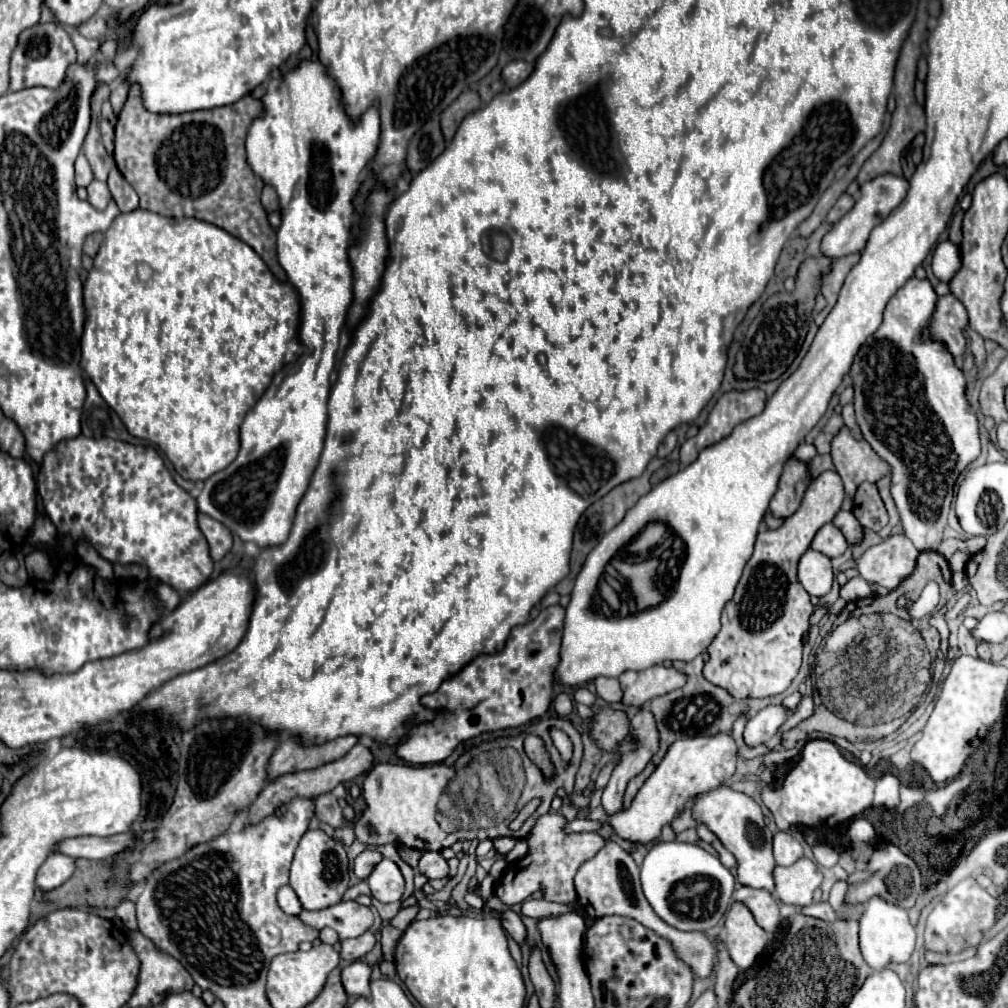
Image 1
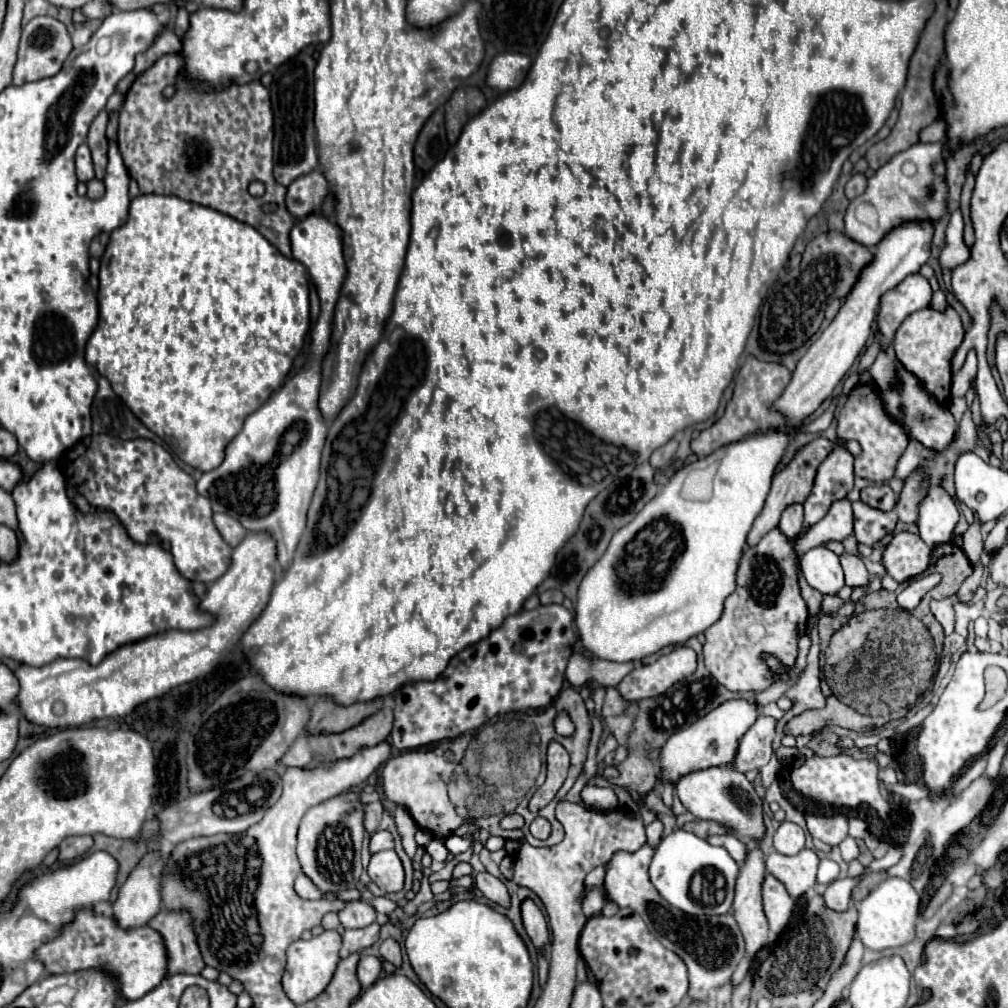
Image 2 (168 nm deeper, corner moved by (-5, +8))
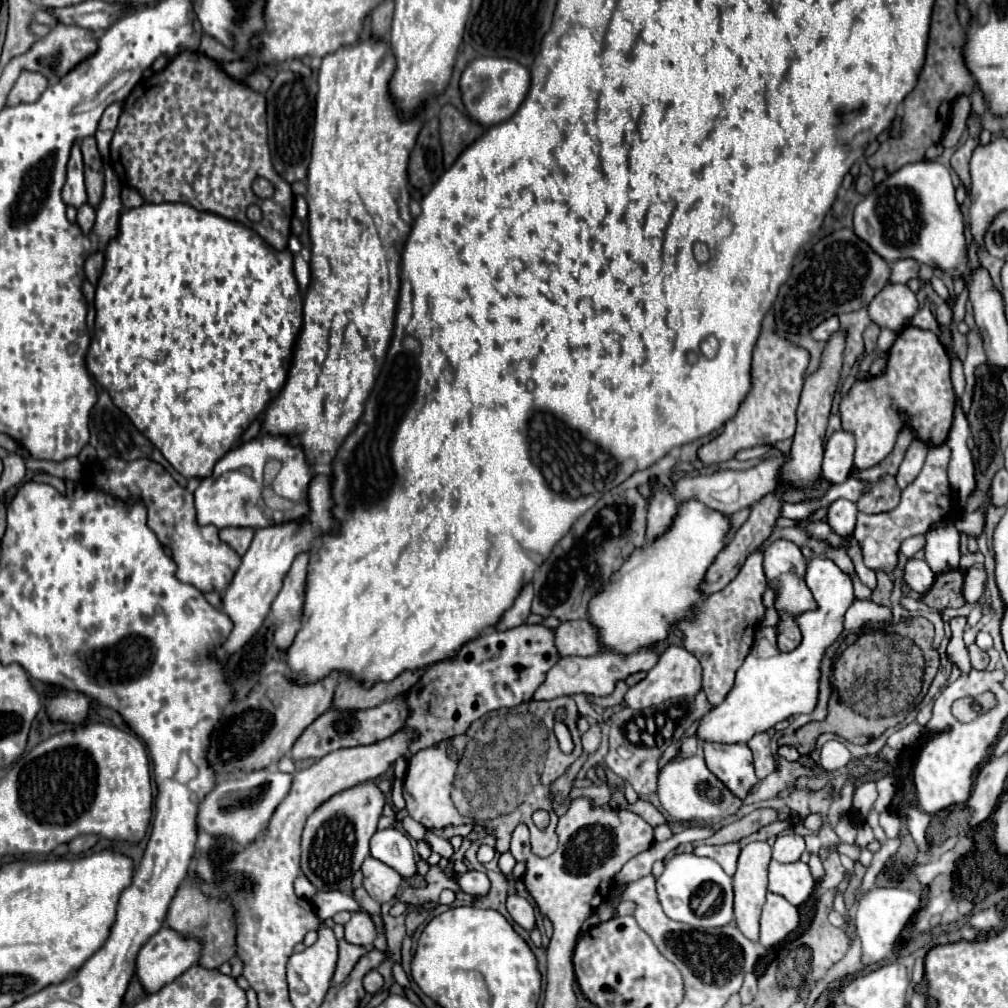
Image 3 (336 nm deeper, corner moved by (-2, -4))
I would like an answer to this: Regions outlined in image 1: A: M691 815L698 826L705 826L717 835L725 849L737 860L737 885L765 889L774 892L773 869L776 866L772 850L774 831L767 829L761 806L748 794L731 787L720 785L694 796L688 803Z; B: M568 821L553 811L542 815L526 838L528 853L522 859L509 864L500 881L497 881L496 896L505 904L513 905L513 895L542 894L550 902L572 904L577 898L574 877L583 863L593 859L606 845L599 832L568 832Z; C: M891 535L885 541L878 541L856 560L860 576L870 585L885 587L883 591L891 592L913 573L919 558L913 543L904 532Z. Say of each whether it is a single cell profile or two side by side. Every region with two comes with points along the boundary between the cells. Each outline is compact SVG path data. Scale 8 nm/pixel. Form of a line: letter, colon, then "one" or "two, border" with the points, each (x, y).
A: one
B: one
C: one

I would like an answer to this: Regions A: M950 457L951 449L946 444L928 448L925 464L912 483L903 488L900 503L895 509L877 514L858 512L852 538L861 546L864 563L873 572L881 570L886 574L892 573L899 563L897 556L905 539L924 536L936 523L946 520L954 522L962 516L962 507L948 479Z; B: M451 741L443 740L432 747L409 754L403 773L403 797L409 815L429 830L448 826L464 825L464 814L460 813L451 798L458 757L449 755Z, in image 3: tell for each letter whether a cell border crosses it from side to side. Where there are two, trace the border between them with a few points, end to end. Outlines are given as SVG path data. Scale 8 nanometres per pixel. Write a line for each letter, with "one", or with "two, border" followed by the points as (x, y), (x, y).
A: one
B: one

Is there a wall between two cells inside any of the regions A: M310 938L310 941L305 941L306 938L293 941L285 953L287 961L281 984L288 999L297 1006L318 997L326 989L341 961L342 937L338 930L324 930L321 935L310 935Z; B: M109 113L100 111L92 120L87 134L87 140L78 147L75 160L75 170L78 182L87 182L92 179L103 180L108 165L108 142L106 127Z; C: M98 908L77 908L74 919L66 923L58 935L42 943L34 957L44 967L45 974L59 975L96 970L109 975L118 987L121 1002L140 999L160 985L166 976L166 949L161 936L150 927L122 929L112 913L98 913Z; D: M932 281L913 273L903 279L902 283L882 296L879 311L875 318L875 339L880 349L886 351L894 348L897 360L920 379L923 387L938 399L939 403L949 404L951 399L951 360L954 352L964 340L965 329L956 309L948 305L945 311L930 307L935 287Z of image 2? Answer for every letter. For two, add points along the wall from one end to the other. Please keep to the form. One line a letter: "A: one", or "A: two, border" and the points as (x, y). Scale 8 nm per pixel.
A: one
B: two, border (85, 141), (90, 151), (95, 177)
C: one
D: two, border (929, 306), (913, 311), (899, 325), (892, 343), (894, 347)

